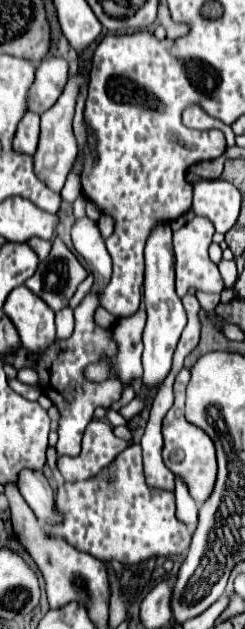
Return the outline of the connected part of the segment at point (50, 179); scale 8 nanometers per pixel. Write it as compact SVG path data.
M74 76L72 80L68 80L62 96L58 98L58 102L46 110L42 114L42 124L40 124L40 142L38 142L38 150L34 152L34 174L54 192L60 192L64 182L66 182L66 176L74 164L74 158L78 154L78 148L76 148L76 140L74 140L74 134L72 134L72 118L74 118L74 106L76 106L76 96L78 96L78 84L82 82L84 78L82 76Z

